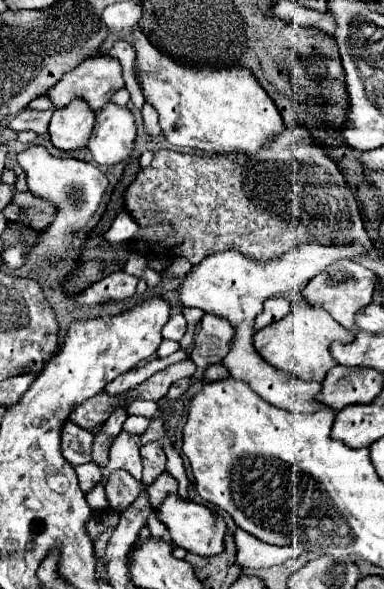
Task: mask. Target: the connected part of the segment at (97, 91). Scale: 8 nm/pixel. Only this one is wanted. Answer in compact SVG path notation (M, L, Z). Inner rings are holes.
M101 55L101 57L91 57L91 59L85 59L81 65L77 65L73 71L65 73L61 77L59 83L55 83L51 89L49 89L49 97L53 99L55 107L65 107L69 101L73 101L75 97L81 97L89 103L89 107L93 111L99 111L115 91L123 89L125 87L125 81L123 81L123 75L121 75L121 63L119 59L115 57L109 57L109 55Z

